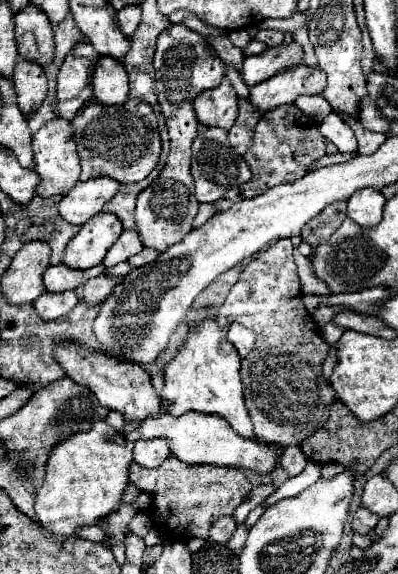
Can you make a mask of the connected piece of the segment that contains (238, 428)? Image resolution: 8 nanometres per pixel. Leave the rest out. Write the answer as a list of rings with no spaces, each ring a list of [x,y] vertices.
[[[209,314],[201,320],[201,324],[189,326],[187,338],[183,340],[175,358],[171,358],[165,366],[165,386],[161,396],[171,402],[169,414],[173,416],[181,416],[189,410],[219,414],[231,424],[237,434],[251,438],[255,434],[243,404],[243,386],[239,378],[241,358],[219,330],[221,328],[217,326],[217,320]]]

